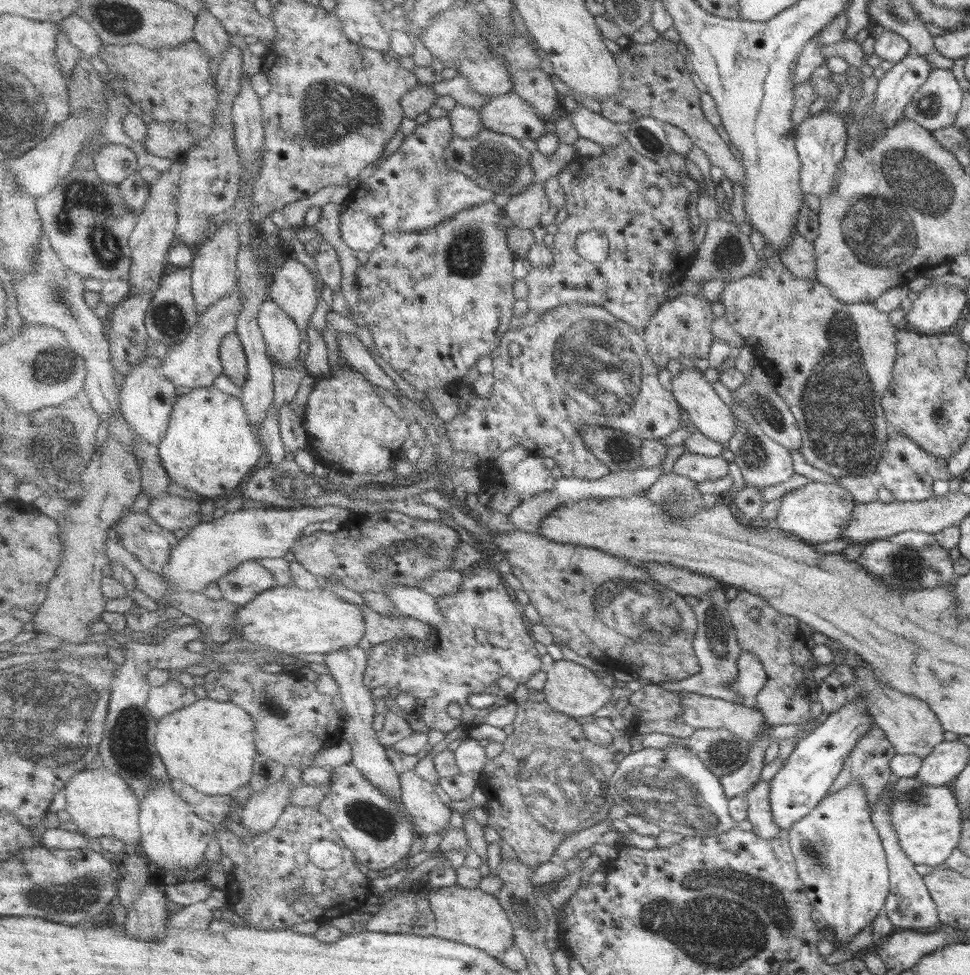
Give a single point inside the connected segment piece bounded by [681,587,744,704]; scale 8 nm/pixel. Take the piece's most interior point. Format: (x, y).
(718, 649)

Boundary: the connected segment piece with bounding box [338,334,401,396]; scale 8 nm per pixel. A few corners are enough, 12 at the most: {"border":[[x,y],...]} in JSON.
{"border":[[356,334],[338,335],[345,363],[374,385],[400,396],[396,382],[380,367]]}

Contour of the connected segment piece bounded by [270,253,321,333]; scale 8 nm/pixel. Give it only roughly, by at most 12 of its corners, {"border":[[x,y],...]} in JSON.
{"border":[[291,253],[270,298],[302,332],[321,297],[310,268]]}

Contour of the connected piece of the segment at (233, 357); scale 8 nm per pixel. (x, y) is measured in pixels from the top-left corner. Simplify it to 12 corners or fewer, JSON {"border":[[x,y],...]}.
{"border":[[238,332],[221,348],[225,374],[244,388],[249,358]]}

